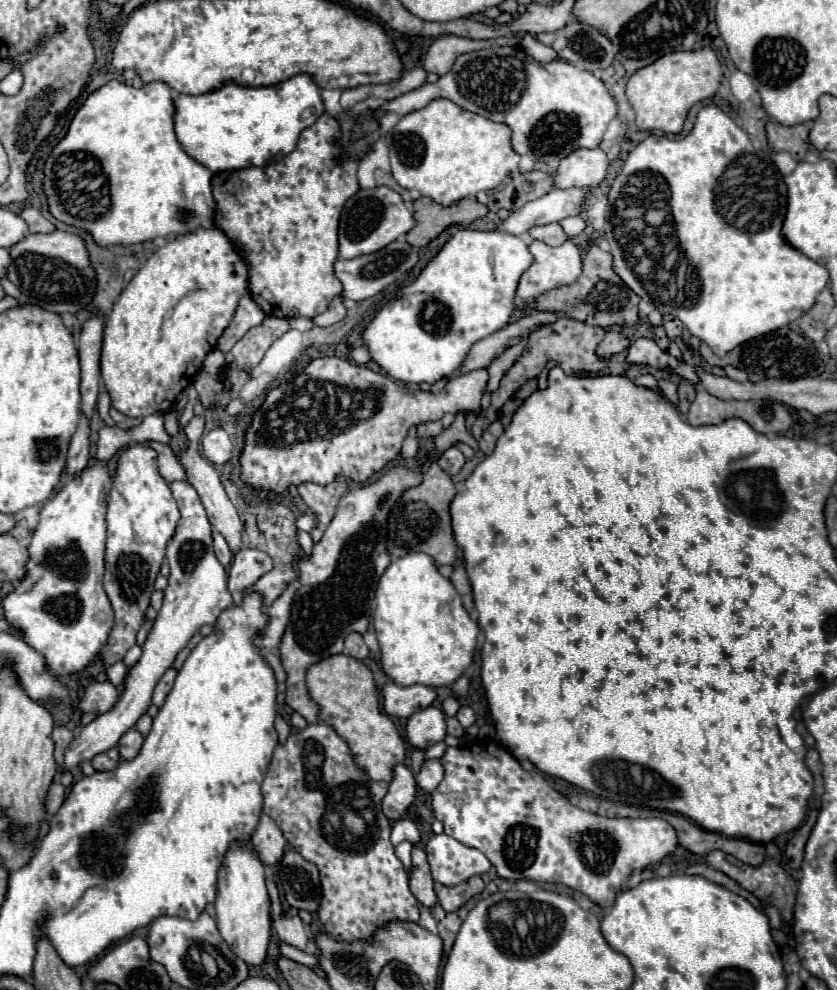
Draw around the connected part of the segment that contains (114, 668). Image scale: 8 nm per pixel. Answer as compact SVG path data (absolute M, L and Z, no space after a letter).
M119 661L119 663L115 663L115 665L111 665L109 669L107 669L107 677L109 677L109 681L113 683L113 685L123 685L123 681L125 681L125 673L127 673L127 665L123 663L123 661Z

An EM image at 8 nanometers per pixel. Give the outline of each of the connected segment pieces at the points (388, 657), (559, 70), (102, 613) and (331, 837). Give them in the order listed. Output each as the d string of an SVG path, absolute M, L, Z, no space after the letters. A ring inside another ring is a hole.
M407 553L407 557L399 557L393 561L379 579L377 585L377 611L373 615L373 625L377 631L379 647L381 647L381 663L383 671L393 677L397 685L429 685L429 687L447 687L457 681L465 669L473 661L479 625L469 617L461 603L461 595L453 587L453 583L443 577L427 557L427 553Z
M489 47L465 53L457 57L453 69L437 83L425 83L385 103L381 109L407 115L439 97L489 121L509 125L513 131L513 149L519 155L529 155L533 161L551 161L555 155L563 159L581 147L595 149L609 121L617 115L615 101L603 81L593 73L567 61L553 61L549 65L537 63L521 47Z
M93 461L83 473L75 475L61 491L41 507L39 525L33 531L29 545L27 577L3 599L5 617L13 627L25 633L25 641L45 655L49 669L57 677L65 677L87 667L107 643L113 627L113 609L103 591L103 555L105 555L105 511L107 511L107 487L111 487L111 475L105 461Z
M307 725L305 729L291 733L285 743L279 743L273 751L261 791L265 797L263 813L275 819L285 839L293 845L297 853L301 853L307 861L319 867L323 901L317 915L327 935L335 937L335 941L373 941L375 931L379 927L385 927L389 921L419 921L419 901L409 891L409 875L405 873L401 861L395 857L395 849L389 841L391 823L381 811L381 801L387 793L387 783L371 781L371 777L367 777L367 773L357 767L349 745L335 733L331 725ZM355 789L365 789L367 797L355 797L351 793ZM351 811L365 819L365 831L361 835L357 835L357 831L347 829L345 825L341 829L331 825L333 813L337 813L343 821L343 817Z

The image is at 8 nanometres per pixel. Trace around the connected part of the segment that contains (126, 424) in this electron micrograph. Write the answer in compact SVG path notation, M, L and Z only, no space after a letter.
M111 407L111 411L109 411L109 415L113 417L115 425L117 425L117 427L121 427L121 429L131 429L131 427L135 427L135 425L139 425L139 423L141 423L141 419L131 419L131 417L127 417L127 415L119 413L119 411L115 411L113 407Z

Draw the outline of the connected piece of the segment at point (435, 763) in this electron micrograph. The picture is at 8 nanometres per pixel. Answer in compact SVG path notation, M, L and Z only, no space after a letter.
M427 759L415 779L417 779L417 785L425 793L431 793L441 783L443 775L445 775L445 771L443 771L443 765L441 765L441 759Z

